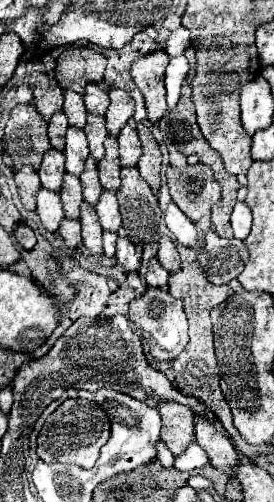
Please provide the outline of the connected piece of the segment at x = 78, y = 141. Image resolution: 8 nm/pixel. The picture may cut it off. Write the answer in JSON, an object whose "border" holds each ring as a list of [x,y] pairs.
{"border":[[[70,126],[66,130],[66,146],[64,146],[64,156],[66,156],[66,172],[80,176],[84,160],[88,158],[88,146],[86,146],[86,134],[82,128]]]}

